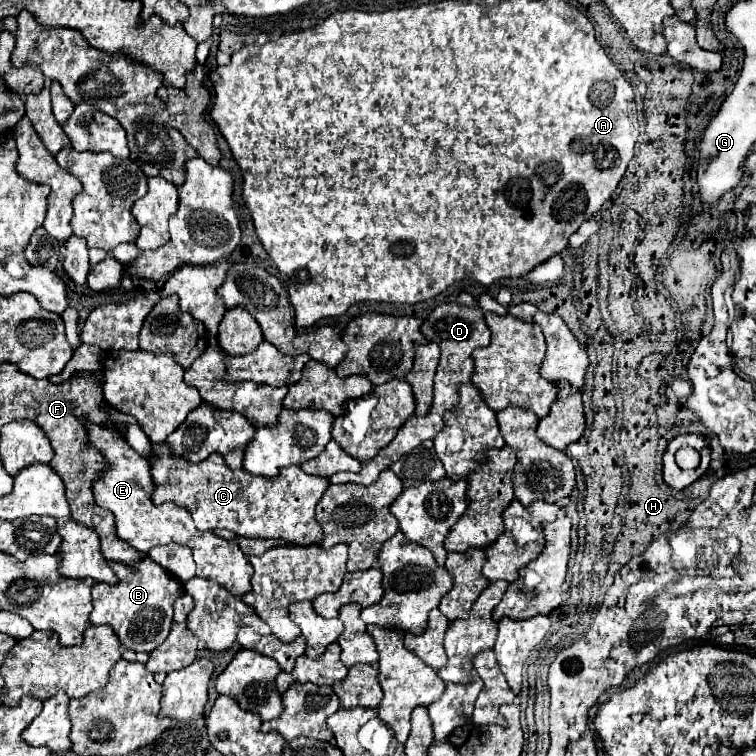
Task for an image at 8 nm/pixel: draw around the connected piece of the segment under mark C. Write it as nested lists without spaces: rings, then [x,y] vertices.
[[[152,442],[152,448],[156,450],[156,462],[150,462],[150,474],[154,482],[152,502],[154,504],[176,502],[182,508],[192,508],[194,510],[192,516],[198,530],[226,528],[246,538],[280,538],[300,546],[318,544],[320,538],[324,538],[322,526],[320,522],[316,522],[316,504],[320,502],[324,490],[330,484],[328,478],[312,478],[310,474],[304,474],[300,466],[286,466],[280,470],[276,478],[264,478],[264,476],[254,476],[244,468],[232,472],[224,462],[224,458],[220,458],[220,454],[210,454],[200,464],[192,464],[186,458],[178,458],[176,454],[172,454],[172,448],[166,442],[160,444]]]

